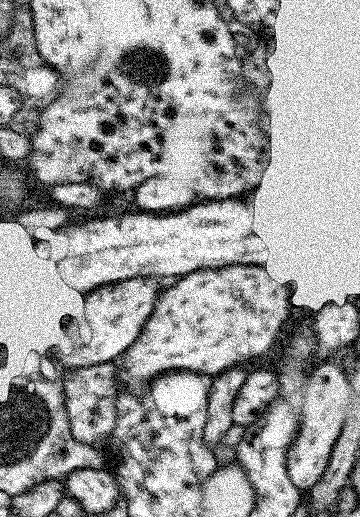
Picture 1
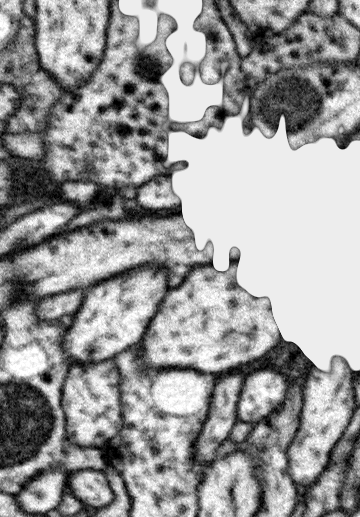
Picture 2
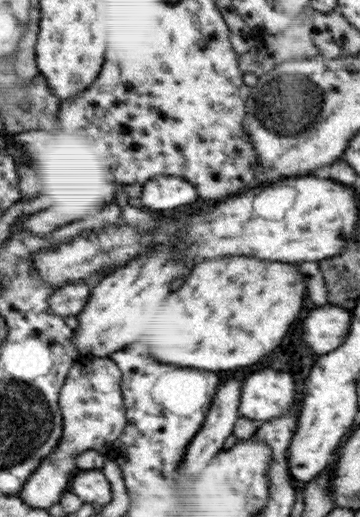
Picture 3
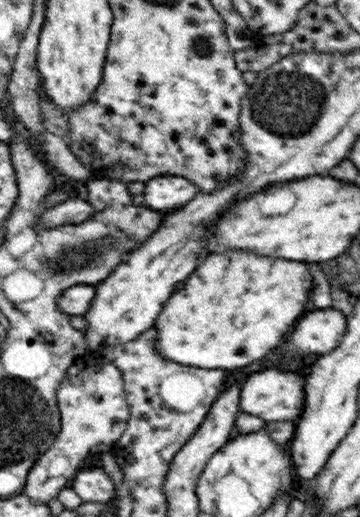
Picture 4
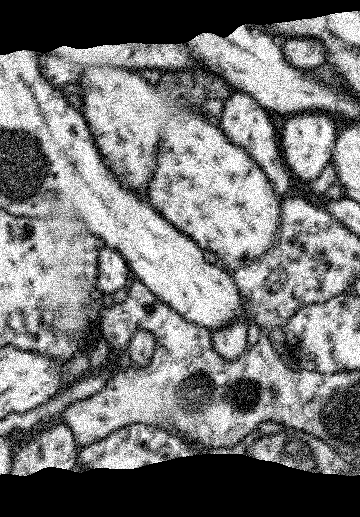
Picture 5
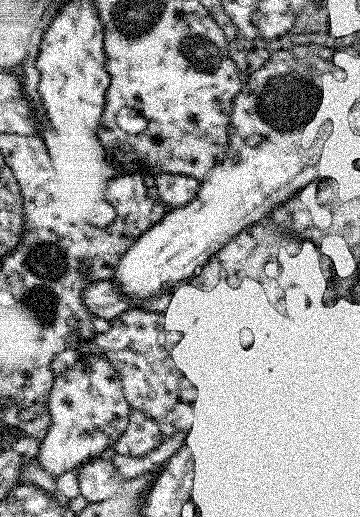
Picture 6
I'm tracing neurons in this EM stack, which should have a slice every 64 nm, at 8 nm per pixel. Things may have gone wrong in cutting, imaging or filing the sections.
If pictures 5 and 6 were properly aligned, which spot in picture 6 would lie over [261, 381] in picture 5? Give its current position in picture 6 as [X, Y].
[51, 328]

